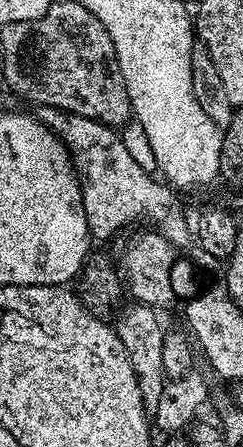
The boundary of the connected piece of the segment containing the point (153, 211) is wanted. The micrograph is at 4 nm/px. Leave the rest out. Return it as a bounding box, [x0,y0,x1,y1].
[36,105,192,246]

